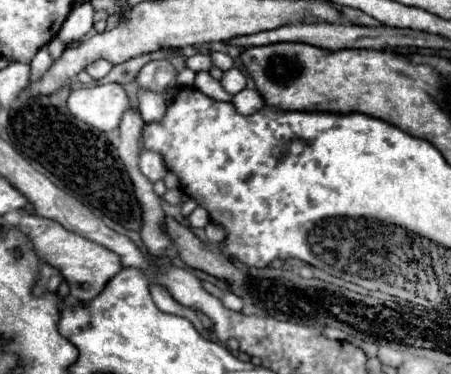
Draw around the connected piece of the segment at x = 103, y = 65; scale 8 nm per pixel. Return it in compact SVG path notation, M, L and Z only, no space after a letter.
M96 59L94 63L86 65L86 73L88 73L92 79L96 79L96 81L102 79L102 77L106 77L110 69L112 69L112 63L106 61L106 59Z

